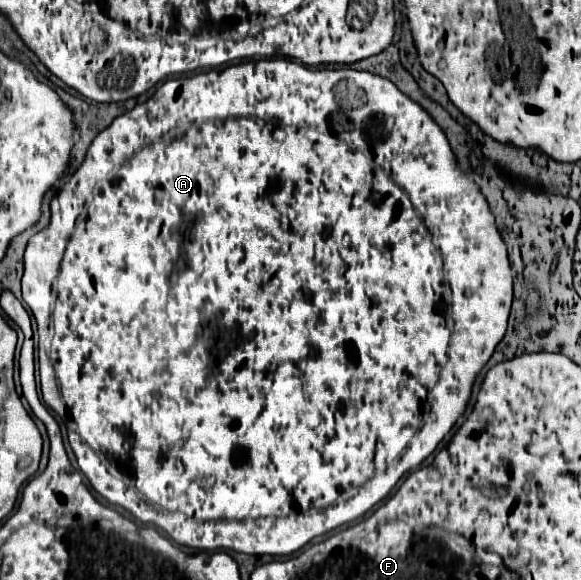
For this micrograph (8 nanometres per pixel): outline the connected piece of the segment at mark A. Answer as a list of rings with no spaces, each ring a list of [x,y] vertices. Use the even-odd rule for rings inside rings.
[[[276,58],[276,60],[250,60],[250,62],[240,62],[240,64],[232,64],[232,66],[226,66],[226,68],[218,68],[218,70],[208,70],[208,72],[198,72],[198,74],[192,74],[192,76],[184,76],[184,78],[176,78],[176,80],[166,80],[166,82],[164,82],[164,84],[162,84],[162,86],[160,86],[160,88],[158,88],[158,90],[156,90],[156,92],[154,92],[154,94],[152,94],[152,96],[150,96],[150,98],[148,98],[148,100],[146,100],[146,102],[142,102],[142,104],[138,104],[138,106],[136,106],[136,108],[132,108],[132,110],[130,110],[130,112],[126,112],[126,114],[122,114],[122,116],[118,116],[118,118],[116,118],[116,120],[114,120],[114,122],[112,122],[112,124],[110,124],[110,126],[108,126],[108,128],[106,128],[106,130],[102,130],[102,132],[100,132],[100,134],[98,134],[98,136],[96,136],[96,138],[94,138],[94,142],[92,142],[92,144],[90,144],[90,148],[88,148],[88,154],[86,154],[86,158],[84,158],[84,162],[82,162],[82,166],[80,166],[80,168],[78,168],[78,170],[76,170],[76,172],[74,172],[74,174],[72,174],[72,178],[70,178],[70,180],[68,180],[68,182],[66,182],[66,184],[64,184],[64,186],[62,186],[62,188],[60,188],[60,190],[58,190],[58,194],[56,194],[56,196],[54,196],[54,198],[52,198],[52,202],[50,202],[50,208],[52,208],[52,220],[50,220],[50,224],[48,224],[48,226],[46,226],[46,228],[44,228],[44,230],[40,230],[40,232],[38,232],[38,234],[36,234],[36,236],[32,236],[32,238],[30,238],[30,242],[28,242],[28,246],[26,246],[26,254],[24,254],[24,276],[22,276],[22,298],[24,298],[24,302],[26,302],[26,304],[28,304],[28,308],[30,308],[30,310],[32,310],[32,314],[34,314],[34,318],[36,318],[36,322],[38,322],[38,334],[40,334],[40,388],[42,388],[42,398],[44,398],[44,402],[46,402],[46,404],[48,404],[48,406],[50,406],[50,408],[52,408],[52,410],[54,410],[54,412],[56,412],[56,414],[58,414],[58,416],[60,416],[60,418],[64,418],[64,420],[66,420],[66,424],[68,424],[68,440],[70,440],[70,446],[72,446],[72,450],[74,450],[74,454],[76,454],[76,460],[78,460],[78,466],[80,466],[80,470],[82,470],[82,472],[84,472],[84,476],[86,476],[86,478],[88,478],[88,480],[90,480],[90,484],[92,484],[92,488],[94,488],[94,490],[96,490],[96,492],[98,492],[98,494],[100,494],[100,496],[104,496],[104,498],[106,498],[106,500],[108,500],[108,502],[110,502],[110,504],[116,504],[116,506],[122,506],[122,508],[126,508],[126,510],[128,510],[128,512],[132,512],[132,514],[133,514],[133,517],[134,517],[134,518],[135,518],[135,517],[136,517],[136,519],[137,519],[137,520],[138,520],[138,521],[140,521],[140,522],[144,522],[144,524],[152,524],[152,526],[156,526],[156,528],[160,528],[160,531],[162,531],[162,532],[163,532],[163,533],[164,533],[164,534],[165,534],[165,535],[166,535],[166,536],[167,536],[167,537],[168,537],[168,538],[169,538],[169,539],[170,539],[170,540],[171,540],[171,541],[172,541],[172,542],[173,542],[173,543],[175,543],[175,544],[177,544],[177,545],[178,545],[178,546],[190,546],[190,548],[200,548],[200,550],[218,550],[218,548],[228,548],[228,550],[234,550],[234,552],[244,552],[244,554],[270,554],[270,556],[288,556],[288,554],[292,554],[292,552],[296,552],[296,550],[300,550],[300,548],[302,548],[302,546],[304,546],[304,544],[308,544],[308,542],[310,542],[310,540],[312,540],[312,538],[316,538],[316,536],[322,536],[322,534],[326,534],[326,532],[332,532],[332,530],[334,530],[334,528],[340,528],[340,526],[344,526],[344,524],[350,524],[350,522],[354,522],[354,520],[358,520],[358,518],[362,518],[362,516],[364,516],[364,514],[366,514],[366,512],[368,512],[368,510],[372,510],[372,508],[374,508],[374,506],[376,506],[376,504],[378,504],[378,502],[382,502],[382,500],[384,500],[384,498],[386,498],[386,496],[388,496],[388,494],[390,494],[390,490],[392,490],[392,488],[394,488],[394,486],[396,486],[396,482],[398,482],[398,480],[400,480],[400,478],[402,478],[402,476],[404,476],[404,474],[406,474],[406,472],[410,472],[410,470],[412,470],[412,468],[418,468],[418,466],[420,466],[420,462],[422,462],[422,460],[426,460],[426,458],[428,458],[428,456],[430,456],[430,454],[432,454],[432,452],[434,452],[434,450],[436,450],[436,446],[438,446],[438,444],[440,444],[440,442],[442,442],[442,440],[444,440],[444,436],[446,436],[446,434],[448,434],[448,432],[450,432],[450,430],[452,430],[452,426],[454,426],[454,424],[456,424],[456,422],[458,422],[458,418],[460,418],[460,416],[462,416],[462,414],[464,414],[464,412],[466,412],[466,406],[468,406],[468,402],[470,402],[470,394],[472,394],[472,386],[474,386],[474,380],[476,380],[476,376],[478,376],[478,374],[480,374],[480,370],[482,370],[482,368],[484,368],[484,366],[486,366],[486,362],[488,362],[488,360],[490,360],[490,356],[492,356],[492,354],[494,354],[494,350],[496,350],[496,346],[498,346],[498,342],[500,342],[500,340],[502,340],[502,338],[504,338],[504,334],[506,334],[506,328],[508,328],[508,316],[510,316],[510,306],[512,306],[512,298],[514,298],[514,296],[512,296],[512,282],[514,282],[514,272],[512,272],[512,266],[510,266],[510,258],[508,258],[508,248],[506,248],[506,244],[504,244],[504,240],[502,240],[502,236],[500,236],[500,232],[498,232],[498,226],[496,226],[496,220],[494,220],[494,214],[492,214],[492,210],[490,210],[490,206],[488,206],[488,202],[486,202],[486,198],[484,198],[484,196],[482,196],[482,192],[480,192],[480,188],[478,188],[478,186],[476,186],[476,182],[474,182],[474,178],[472,178],[472,174],[468,174],[468,172],[466,172],[466,170],[464,170],[464,168],[460,168],[460,164],[458,164],[458,160],[456,160],[456,156],[454,156],[454,152],[452,152],[452,148],[450,148],[450,144],[448,144],[448,138],[446,138],[446,134],[444,134],[444,132],[442,132],[442,128],[440,128],[440,126],[438,126],[438,124],[436,124],[436,122],[434,122],[434,120],[432,120],[432,116],[430,116],[430,114],[428,114],[428,112],[426,112],[426,110],[424,110],[424,108],[422,108],[422,106],[418,106],[418,104],[416,104],[416,102],[414,102],[414,100],[410,100],[410,98],[408,98],[408,96],[406,96],[406,94],[402,94],[402,92],[400,92],[400,90],[398,90],[398,88],[396,88],[396,86],[394,86],[394,84],[392,84],[392,82],[390,82],[390,80],[388,80],[388,78],[382,78],[382,76],[376,76],[376,74],[370,74],[370,72],[364,72],[364,70],[362,70],[362,72],[360,72],[360,70],[352,70],[352,68],[338,68],[338,70],[332,70],[332,68],[322,68],[322,70],[320,70],[320,68],[306,68],[306,66],[302,66],[302,64],[298,64],[298,62],[294,62],[294,60],[286,60],[286,58]],[[230,108],[242,108],[242,116],[234,116],[234,112],[230,112]]]

